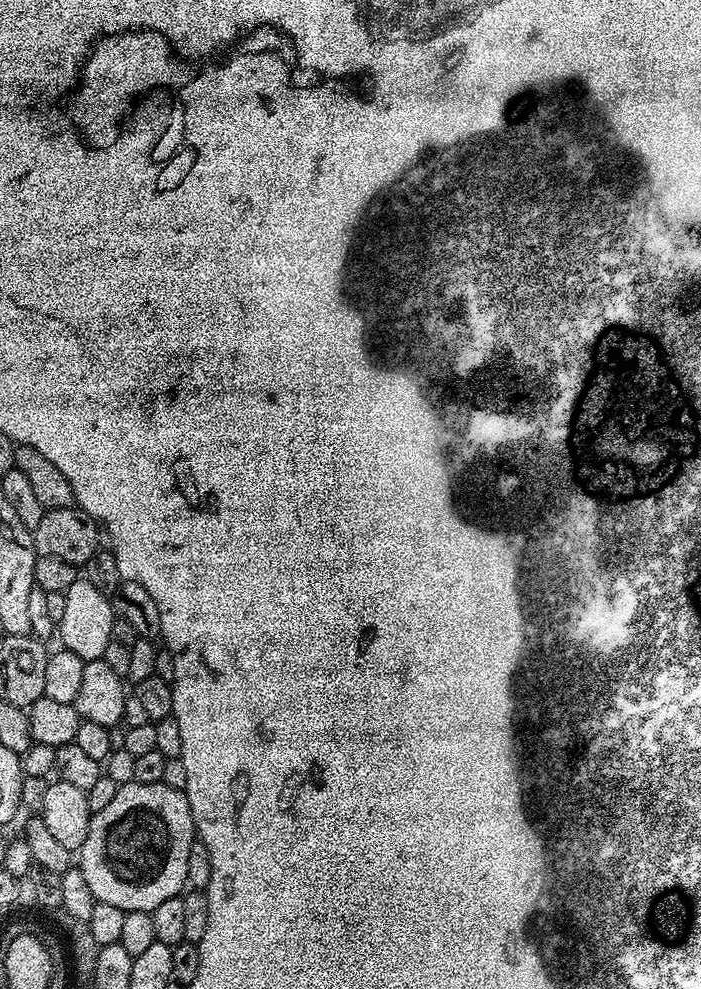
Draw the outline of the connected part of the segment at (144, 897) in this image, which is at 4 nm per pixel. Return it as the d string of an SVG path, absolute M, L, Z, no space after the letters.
M135 782L121 784L117 787L111 802L103 810L98 810L92 814L90 830L86 830L86 842L82 842L82 846L78 850L78 867L82 870L82 874L86 874L86 883L90 886L90 894L94 894L94 898L97 901L110 902L110 906L118 906L118 910L123 912L142 910L143 912L151 913L159 904L166 902L166 898L174 898L185 891L188 883L186 862L190 859L190 846L196 839L196 827L192 821L190 802L181 789L171 788L162 782L159 784L138 784Z

